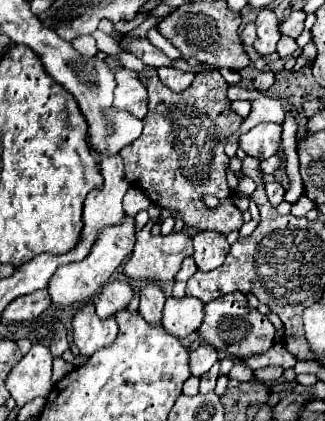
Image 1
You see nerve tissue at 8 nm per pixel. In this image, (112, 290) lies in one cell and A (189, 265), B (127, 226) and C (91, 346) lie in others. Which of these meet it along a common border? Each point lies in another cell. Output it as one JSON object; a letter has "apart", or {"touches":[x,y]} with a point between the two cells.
{"A":"apart","B":{"touches":[100,291]},"C":{"touches":[97,314]}}

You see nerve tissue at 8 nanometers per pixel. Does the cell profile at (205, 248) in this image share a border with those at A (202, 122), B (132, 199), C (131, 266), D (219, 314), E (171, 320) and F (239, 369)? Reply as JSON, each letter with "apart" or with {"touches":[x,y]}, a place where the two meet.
{"A":{"touches":[213,231]},"B":"apart","C":{"touches":[192,245]},"D":"apart","E":"apart","F":"apart"}

